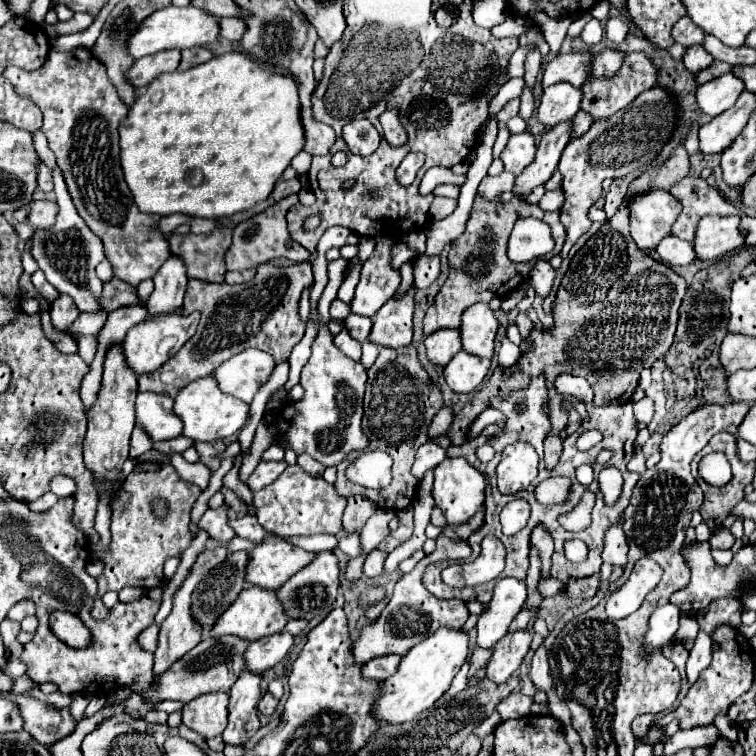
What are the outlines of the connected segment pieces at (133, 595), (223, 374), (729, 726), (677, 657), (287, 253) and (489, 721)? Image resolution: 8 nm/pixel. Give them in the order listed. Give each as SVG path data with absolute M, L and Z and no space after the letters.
M129 586L129 588L123 588L123 590L119 592L119 602L123 602L123 604L125 604L125 602L135 602L135 600L139 600L143 594L145 594L145 592L143 592L141 588L131 588L131 586Z
M243 350L231 360L223 362L213 376L225 394L231 394L247 404L255 398L259 388L269 380L275 368L275 358L263 350Z
M718 715L713 724L717 727L720 732L721 737L730 740L731 742L735 742L736 740L732 741L732 738L736 738L736 728L733 726L733 723L730 722L728 715Z
M673 640L673 642L665 644L661 652L663 652L663 656L667 656L667 658L669 658L669 660L671 660L671 662L677 666L677 670L681 676L681 687L677 700L674 703L674 706L666 711L670 712L679 706L680 702L685 698L690 688L690 685L687 683L687 675L685 671L685 665L687 662L687 656L689 656L689 652L687 652L687 648L683 646L683 642L679 642L679 640Z
M291 194L283 200L279 200L275 206L267 208L265 212L253 216L251 220L241 222L239 226L235 226L233 230L233 244L229 246L229 250L225 252L225 264L227 270L243 270L243 268L257 268L259 264L273 260L273 258L287 258L291 262L309 262L311 260L311 252L307 252L301 244L295 244L287 232L287 222L285 222L285 214L287 210L297 204L299 198L297 194Z
M495 710L489 718L485 718L485 720L475 728L475 734L477 734L477 736L481 736L481 738L483 738L483 736L487 736L489 732L493 732L493 730L497 728L497 724L499 724L499 722L501 722L501 716L499 716L499 712Z

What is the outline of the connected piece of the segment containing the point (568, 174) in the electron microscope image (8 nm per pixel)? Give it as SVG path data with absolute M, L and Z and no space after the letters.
M655 86L641 96L637 96L627 108L619 110L607 120L595 122L587 134L573 138L559 160L559 172L563 176L565 204L561 206L561 222L567 230L567 240L561 256L567 258L571 246L591 228L589 208L597 204L603 194L603 180L615 180L631 174L633 170L643 170L647 164L659 156L661 148L669 142L679 122L679 106L675 96L665 86Z

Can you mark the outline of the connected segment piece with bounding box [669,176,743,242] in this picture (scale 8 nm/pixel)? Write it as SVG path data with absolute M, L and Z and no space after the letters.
M683 178L669 190L683 206L677 222L673 224L673 236L683 240L695 240L695 224L709 214L717 216L743 216L743 210L727 202L715 186L703 178Z

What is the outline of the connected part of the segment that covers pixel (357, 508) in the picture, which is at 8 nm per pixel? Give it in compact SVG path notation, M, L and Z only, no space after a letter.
M349 496L347 508L343 514L343 526L347 532L357 532L365 526L367 518L375 512L375 502L367 496Z

